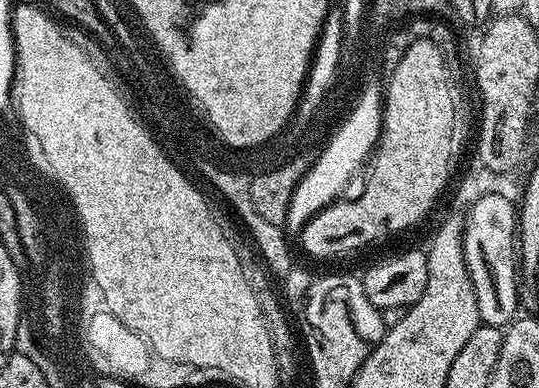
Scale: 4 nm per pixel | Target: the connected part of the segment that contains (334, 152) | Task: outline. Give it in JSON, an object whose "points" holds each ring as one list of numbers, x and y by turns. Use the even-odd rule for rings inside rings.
{"points":[[375,91,369,92,365,100,361,100,361,108,357,108,357,116,349,120,349,124,340,125,339,134,333,145,325,153,324,159,310,173,302,177,295,194,291,198,291,206,287,210,283,228,286,233,297,234,316,212,321,212,342,195,345,183,357,172,361,163,370,159,371,153,376,149,381,135,381,114,383,111,383,94]]}

